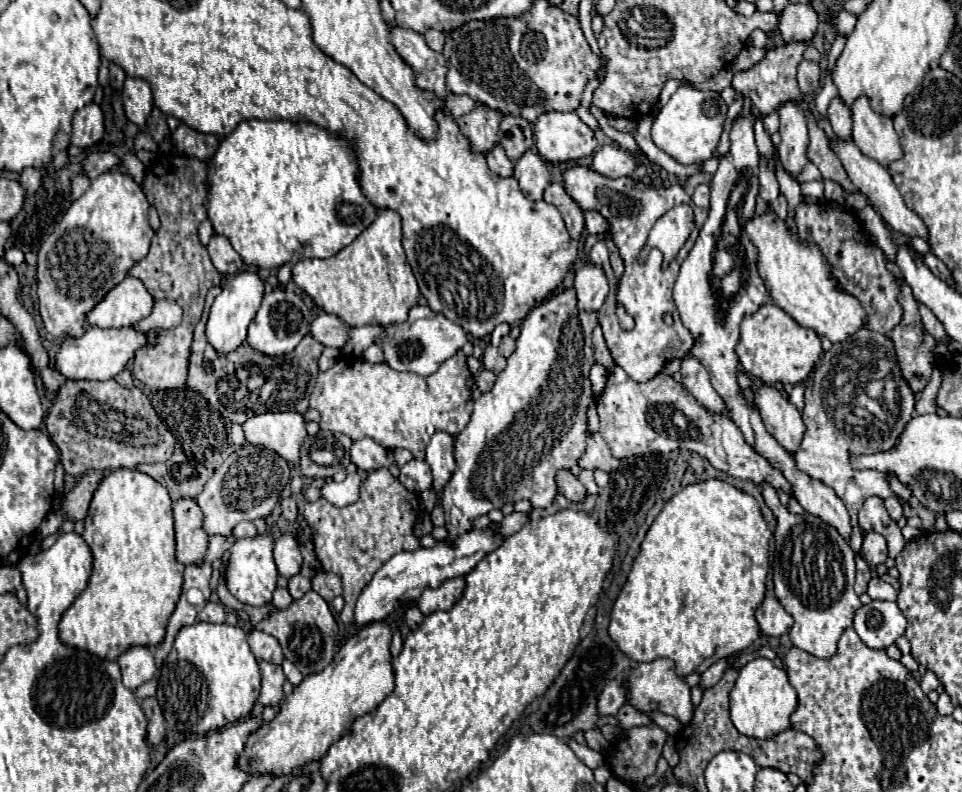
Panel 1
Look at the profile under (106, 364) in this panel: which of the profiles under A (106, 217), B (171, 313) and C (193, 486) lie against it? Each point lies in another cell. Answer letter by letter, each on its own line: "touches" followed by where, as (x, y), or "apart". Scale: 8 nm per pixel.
A: touches (76, 335)
B: touches (137, 330)
C: apart

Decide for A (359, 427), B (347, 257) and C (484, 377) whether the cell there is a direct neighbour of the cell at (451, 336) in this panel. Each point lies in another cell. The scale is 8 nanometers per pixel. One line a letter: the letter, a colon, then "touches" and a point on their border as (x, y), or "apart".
A: touches (418, 373)
B: touches (404, 319)
C: apart

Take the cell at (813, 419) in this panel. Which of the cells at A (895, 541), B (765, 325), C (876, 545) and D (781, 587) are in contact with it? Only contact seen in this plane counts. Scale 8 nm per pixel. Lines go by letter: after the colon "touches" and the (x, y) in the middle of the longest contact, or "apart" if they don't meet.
A: touches (859, 510)
B: touches (815, 365)
C: touches (862, 542)
D: touches (851, 547)

